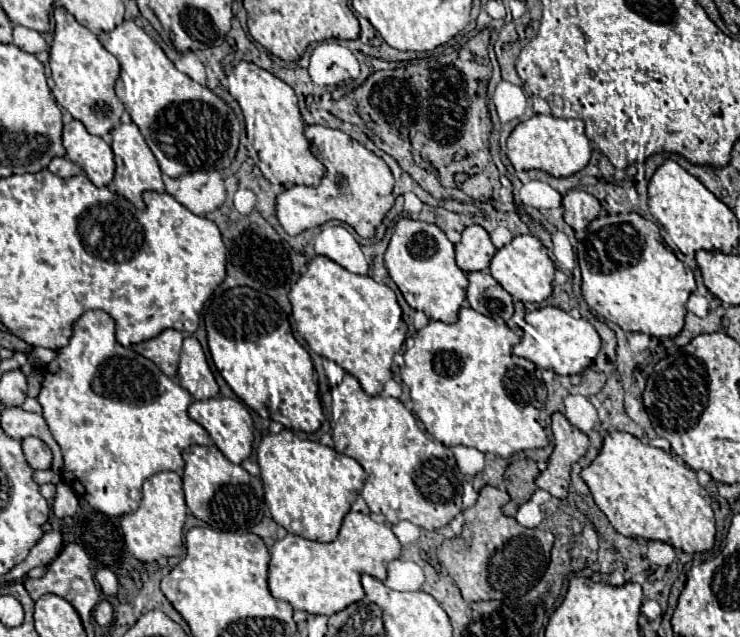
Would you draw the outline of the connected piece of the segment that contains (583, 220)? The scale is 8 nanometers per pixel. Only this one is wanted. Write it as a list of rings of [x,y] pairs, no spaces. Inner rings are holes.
[[[568,190],[562,198],[562,208],[566,224],[576,232],[586,230],[586,226],[600,214],[600,202],[584,190]]]

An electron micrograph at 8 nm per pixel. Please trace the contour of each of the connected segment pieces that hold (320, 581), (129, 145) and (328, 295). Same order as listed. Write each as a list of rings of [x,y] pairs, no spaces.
[[[348,512],[334,542],[322,544],[296,534],[288,534],[272,546],[268,574],[270,592],[274,598],[290,602],[294,610],[332,616],[352,602],[364,598],[364,590],[360,584],[362,574],[386,580],[388,562],[396,560],[400,554],[402,546],[388,524],[378,524],[362,512]]]
[[[134,122],[120,124],[118,128],[112,130],[112,150],[114,150],[114,160],[116,160],[116,176],[114,176],[112,186],[114,186],[116,194],[130,200],[136,208],[144,210],[142,194],[146,190],[164,192],[164,180],[162,180],[162,172],[160,172],[160,166],[158,166],[152,150],[146,146],[146,142]]]
[[[314,256],[308,270],[290,288],[288,298],[296,328],[308,346],[356,376],[364,392],[370,396],[380,394],[382,386],[392,378],[392,358],[406,338],[396,294],[370,276],[352,274],[326,256]]]

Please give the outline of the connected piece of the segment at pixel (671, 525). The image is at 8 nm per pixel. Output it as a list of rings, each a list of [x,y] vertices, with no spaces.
[[[614,432],[604,438],[602,450],[596,460],[582,470],[582,478],[588,484],[596,506],[608,516],[610,524],[628,538],[644,538],[644,540],[660,540],[676,550],[684,550],[688,554],[706,552],[714,546],[714,512],[710,494],[698,484],[696,472],[680,464],[670,452],[660,448],[652,448],[642,444],[636,436],[628,432]]]

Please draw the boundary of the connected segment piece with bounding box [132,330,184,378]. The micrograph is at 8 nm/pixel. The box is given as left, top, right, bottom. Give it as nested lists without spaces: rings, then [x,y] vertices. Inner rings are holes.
[[[164,330],[152,340],[134,344],[132,350],[140,352],[144,358],[152,360],[166,376],[174,378],[178,372],[178,356],[182,348],[182,332],[178,330]]]

